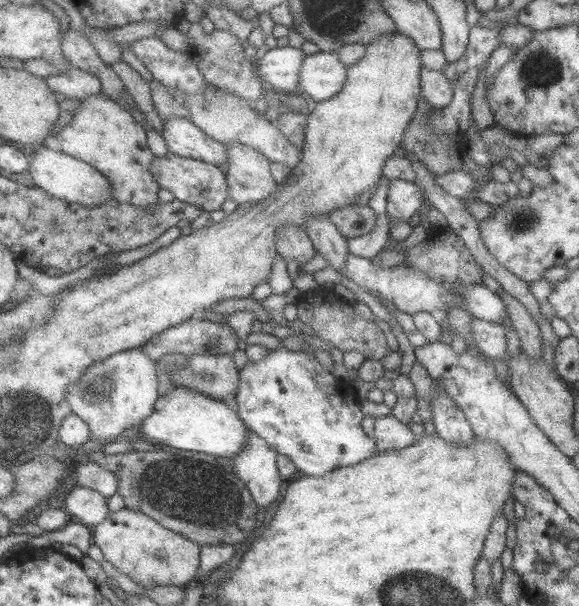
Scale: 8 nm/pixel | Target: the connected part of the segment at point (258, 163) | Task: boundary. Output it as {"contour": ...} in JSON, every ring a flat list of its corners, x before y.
{"contour":[[244,143,229,144,229,153,231,198,239,205,268,200,279,191,272,172,274,161,268,155]]}

